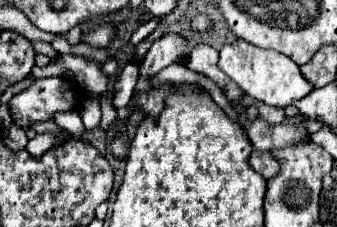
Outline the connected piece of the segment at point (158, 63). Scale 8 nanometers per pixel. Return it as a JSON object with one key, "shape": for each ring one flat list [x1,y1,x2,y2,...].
{"shape":[[167,33,161,39,157,39,151,45,145,59,141,61,139,81,135,85,135,95,137,95,137,91,149,91,151,85,147,83,147,77,151,77,151,75,159,73,163,67,179,61,185,51,187,51,187,39,179,33]]}

